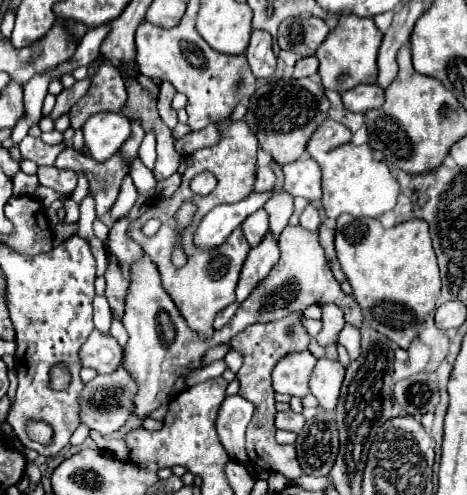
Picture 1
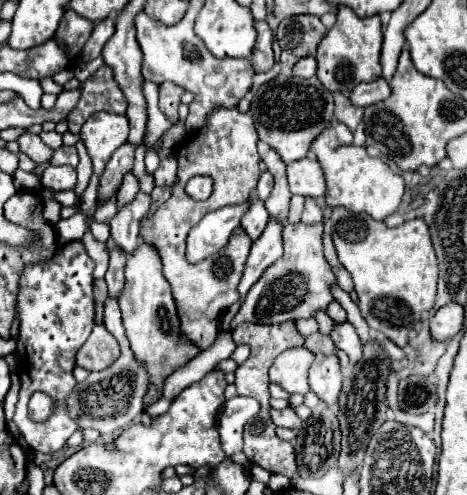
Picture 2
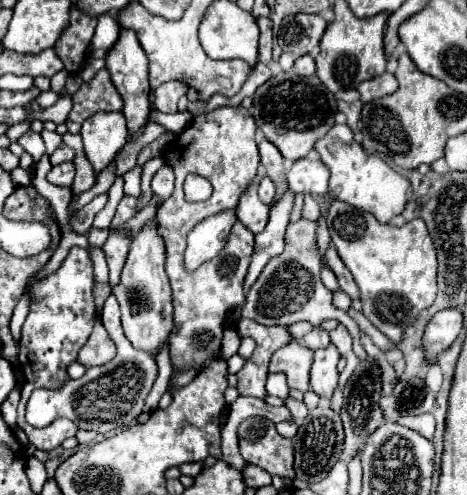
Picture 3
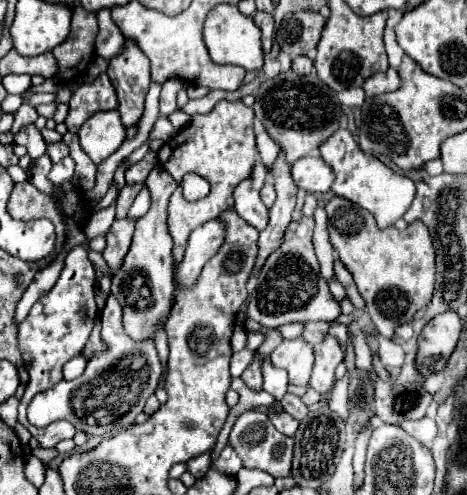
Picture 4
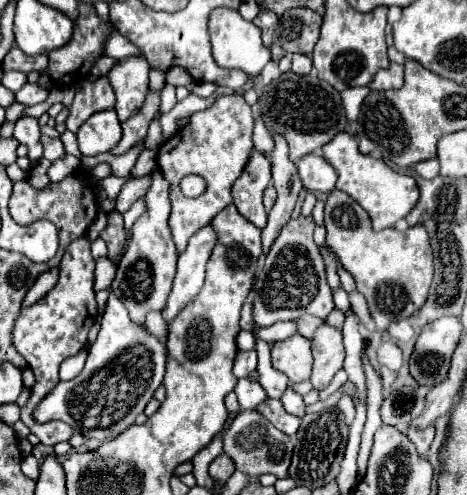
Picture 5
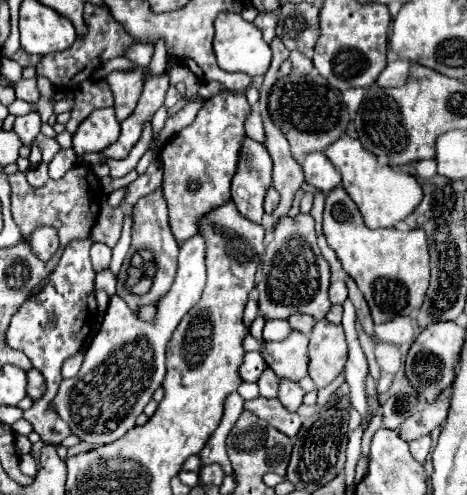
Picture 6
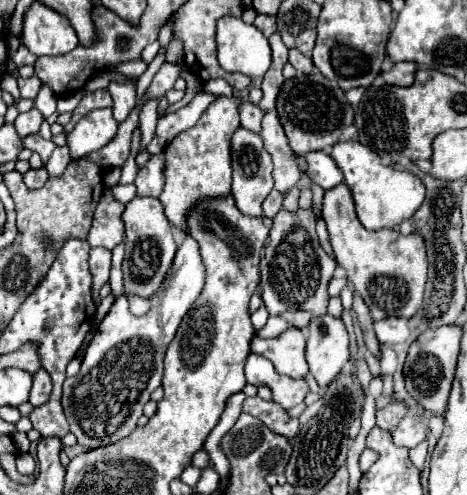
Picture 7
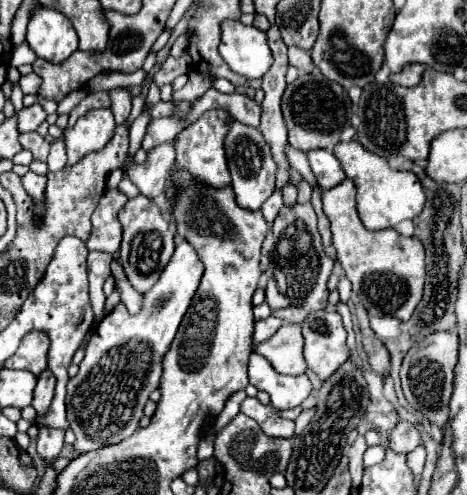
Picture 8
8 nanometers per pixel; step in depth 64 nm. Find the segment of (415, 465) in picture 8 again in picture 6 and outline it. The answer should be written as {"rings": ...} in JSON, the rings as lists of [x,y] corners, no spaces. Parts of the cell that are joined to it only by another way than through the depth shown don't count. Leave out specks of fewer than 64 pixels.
{"rings":[[[430,434],[418,438],[418,440],[412,440],[410,442],[410,450],[412,450],[412,456],[418,460],[418,462],[424,462],[426,456],[428,456],[428,450],[430,450]]]}

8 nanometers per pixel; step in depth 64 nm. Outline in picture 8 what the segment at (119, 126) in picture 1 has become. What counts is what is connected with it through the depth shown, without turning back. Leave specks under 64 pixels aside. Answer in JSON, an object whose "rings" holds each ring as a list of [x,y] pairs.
{"rings":[[[90,110],[82,116],[72,130],[64,132],[68,164],[74,164],[86,154],[104,148],[114,136],[114,128],[116,122],[112,110]]]}

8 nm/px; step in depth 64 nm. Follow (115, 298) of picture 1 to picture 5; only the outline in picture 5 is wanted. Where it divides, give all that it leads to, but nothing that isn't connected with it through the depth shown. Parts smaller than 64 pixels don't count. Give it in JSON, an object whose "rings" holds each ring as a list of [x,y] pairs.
{"rings":[[[110,212],[108,228],[100,234],[100,238],[108,244],[108,258],[114,262],[120,258],[126,250],[126,230],[124,230],[124,220],[118,212]]]}

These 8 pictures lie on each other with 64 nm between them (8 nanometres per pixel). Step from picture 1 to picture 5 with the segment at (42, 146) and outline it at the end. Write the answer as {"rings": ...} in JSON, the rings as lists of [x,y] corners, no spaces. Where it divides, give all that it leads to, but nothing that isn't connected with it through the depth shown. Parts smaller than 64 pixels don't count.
{"rings":[[[20,118],[14,124],[14,138],[28,146],[28,158],[38,160],[42,156],[42,142],[40,142],[40,128],[36,118]]]}

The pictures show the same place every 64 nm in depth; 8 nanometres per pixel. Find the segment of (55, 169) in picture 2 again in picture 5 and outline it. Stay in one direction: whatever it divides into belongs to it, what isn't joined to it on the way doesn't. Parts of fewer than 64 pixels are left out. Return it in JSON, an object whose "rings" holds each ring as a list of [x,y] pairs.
{"rings":[[[66,154],[64,158],[52,162],[52,166],[50,166],[50,170],[48,170],[48,178],[50,178],[50,180],[54,178],[52,182],[60,182],[60,180],[68,178],[72,172],[76,172],[78,166],[80,166],[80,160],[74,158],[74,156],[70,156],[70,154]]]}

